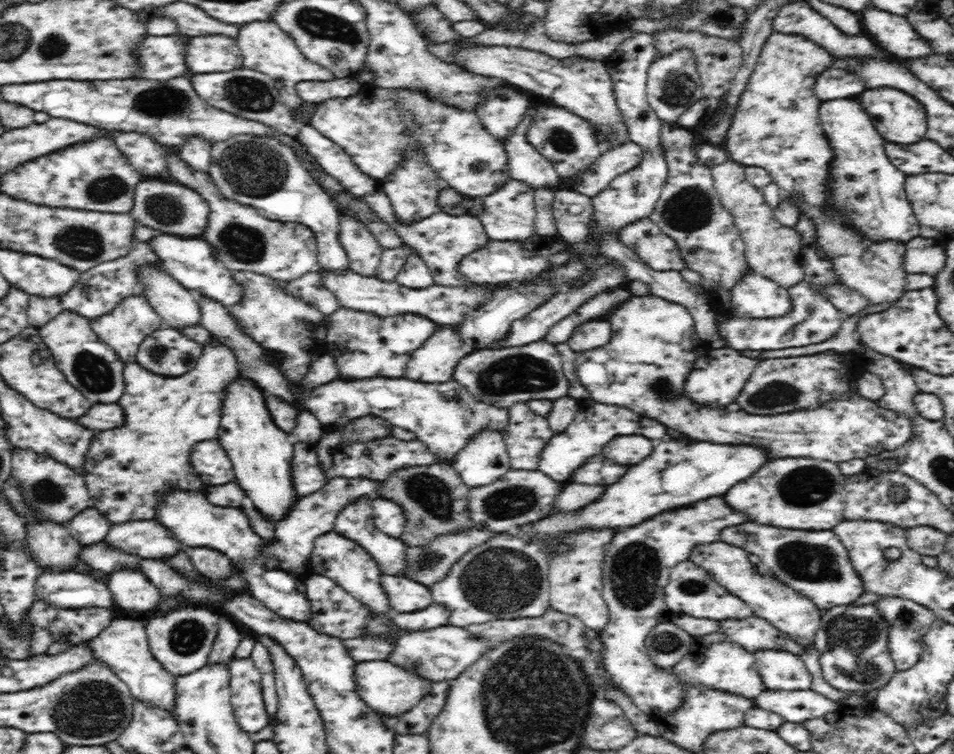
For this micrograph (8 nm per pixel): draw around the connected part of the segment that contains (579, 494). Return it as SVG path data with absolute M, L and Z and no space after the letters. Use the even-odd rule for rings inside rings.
M569 480L563 486L562 493L560 493L554 504L550 514L557 513L558 511L575 511L581 509L584 505L595 501L600 498L600 494L606 492L608 486L590 486L584 484L576 484Z

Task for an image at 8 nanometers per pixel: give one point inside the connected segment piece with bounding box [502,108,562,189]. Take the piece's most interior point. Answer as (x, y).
(528, 165)

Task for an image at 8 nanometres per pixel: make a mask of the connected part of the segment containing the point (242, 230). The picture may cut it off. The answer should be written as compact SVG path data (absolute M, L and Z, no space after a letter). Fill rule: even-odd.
M175 149L167 152L166 167L174 180L200 193L209 204L210 214L202 237L214 247L216 257L226 268L232 272L250 271L284 282L296 280L307 272L321 271L317 263L317 240L310 228L263 217L255 208L226 198L208 172L192 170Z

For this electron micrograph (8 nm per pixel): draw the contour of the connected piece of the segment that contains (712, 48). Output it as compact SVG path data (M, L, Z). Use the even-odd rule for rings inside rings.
M680 29L658 31L652 35L653 45L658 55L668 54L680 48L689 48L692 51L701 78L703 98L717 101L729 91L731 82L734 81L743 61L743 50L738 41L734 39L728 39L726 42L718 41L718 38L704 35L700 31L680 31Z

